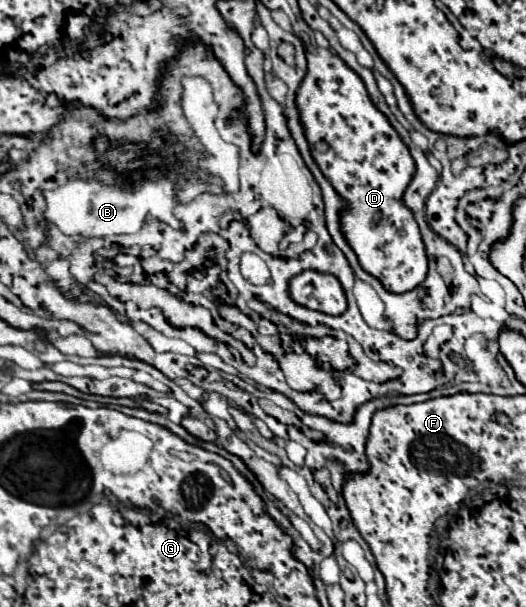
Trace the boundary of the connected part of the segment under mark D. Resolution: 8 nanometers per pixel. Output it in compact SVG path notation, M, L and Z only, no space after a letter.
M311 41L307 51L307 75L297 89L295 105L299 109L299 119L305 129L305 137L309 141L315 163L329 179L337 195L345 201L345 209L341 213L341 231L355 251L359 265L369 275L379 279L387 291L411 291L427 275L425 245L411 209L407 209L403 203L403 193L415 173L415 161L387 117L371 103L359 75L349 69L333 51L313 45L315 43Z

